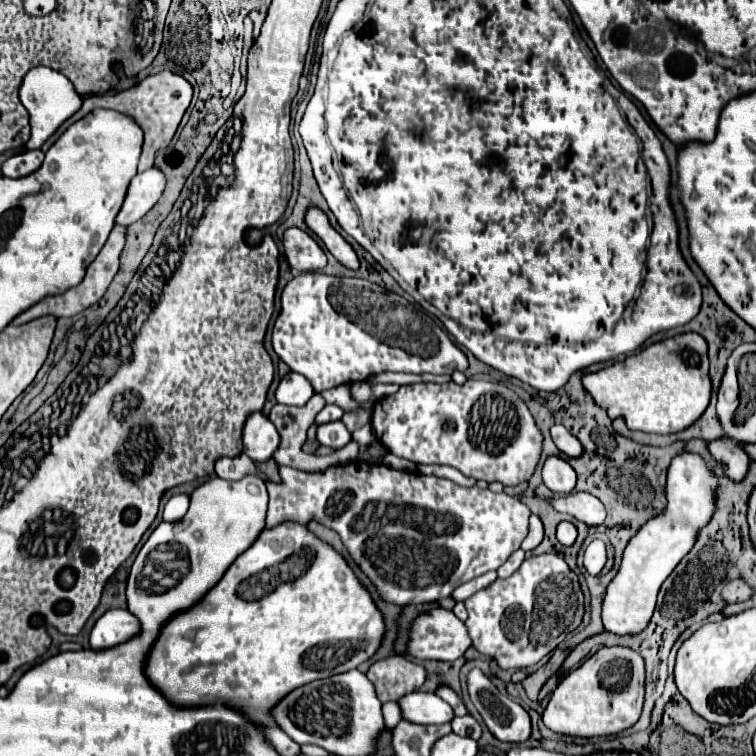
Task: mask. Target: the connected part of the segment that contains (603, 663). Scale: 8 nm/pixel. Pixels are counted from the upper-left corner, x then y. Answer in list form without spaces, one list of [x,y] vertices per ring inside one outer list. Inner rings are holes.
[[[623,646],[601,648],[559,682],[543,712],[543,722],[549,730],[567,734],[567,736],[583,736],[583,738],[609,736],[609,734],[617,734],[621,730],[631,728],[639,720],[643,698],[645,698],[645,660],[643,656]],[[625,662],[629,662],[629,666],[623,666],[625,670],[619,670],[621,668],[619,664],[625,664]],[[599,670],[613,672],[613,688],[603,686]]]

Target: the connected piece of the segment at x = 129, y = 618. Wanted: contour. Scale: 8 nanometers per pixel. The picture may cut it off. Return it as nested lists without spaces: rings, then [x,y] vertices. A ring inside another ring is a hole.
[[[107,610],[91,630],[91,648],[103,650],[117,646],[135,636],[137,630],[139,622],[127,610]]]

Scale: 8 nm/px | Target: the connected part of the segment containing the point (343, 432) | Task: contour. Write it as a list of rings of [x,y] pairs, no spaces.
[[[337,420],[337,422],[329,422],[329,424],[321,426],[319,440],[321,440],[321,446],[339,450],[339,448],[343,448],[345,444],[351,442],[351,434],[345,428],[345,424],[341,420]]]

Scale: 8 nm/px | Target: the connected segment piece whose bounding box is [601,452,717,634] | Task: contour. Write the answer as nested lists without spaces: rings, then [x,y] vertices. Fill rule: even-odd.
[[[679,454],[673,458],[667,474],[667,510],[649,520],[629,540],[617,576],[609,582],[603,598],[603,626],[613,634],[637,634],[653,616],[655,600],[661,584],[693,548],[697,532],[711,520],[713,490],[717,486],[715,474],[705,466],[697,454]]]

